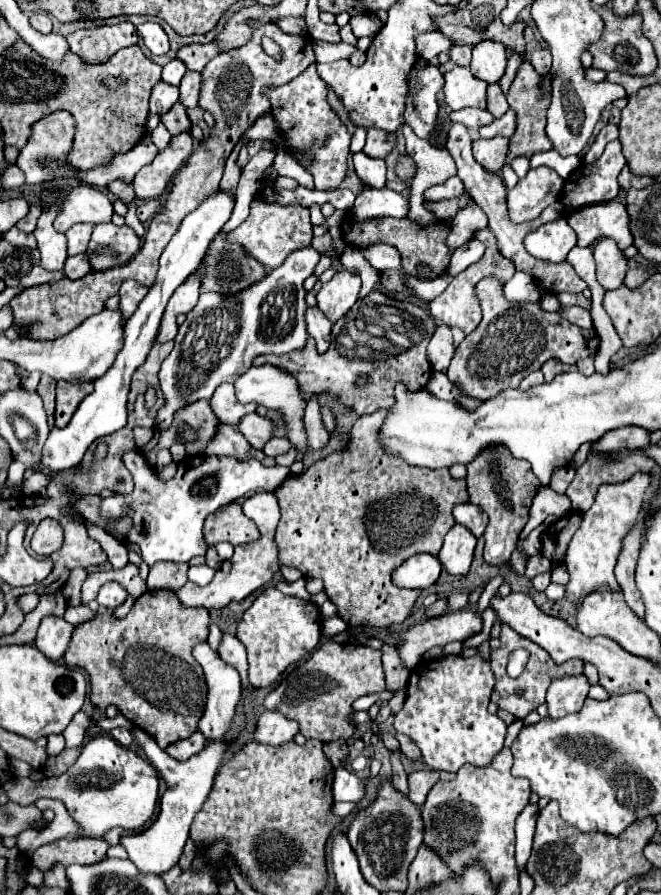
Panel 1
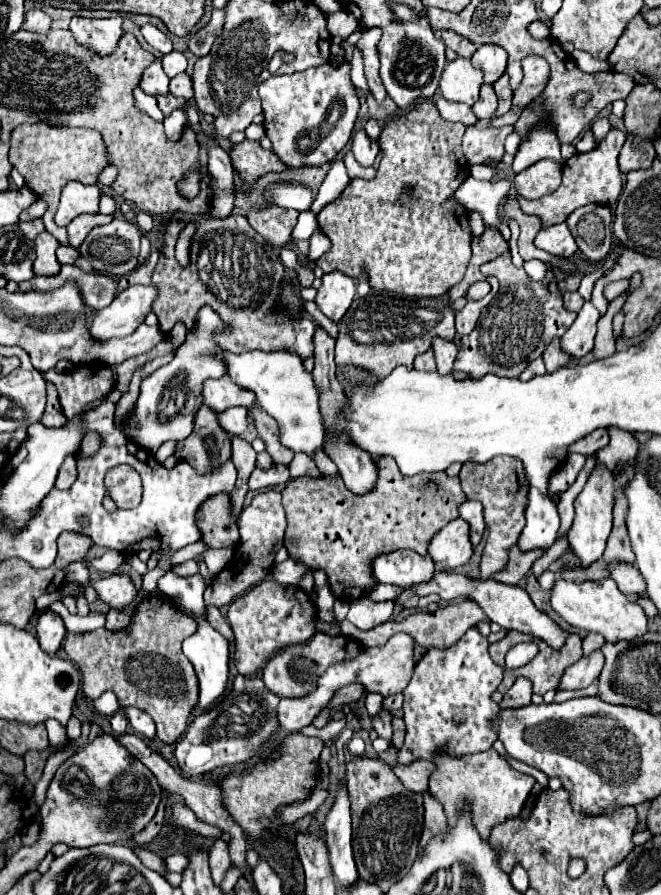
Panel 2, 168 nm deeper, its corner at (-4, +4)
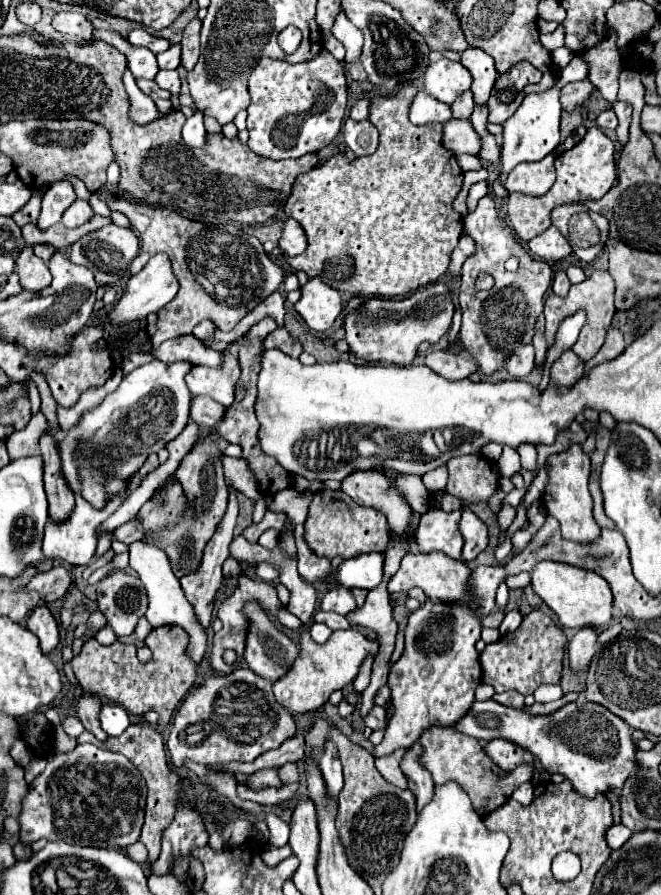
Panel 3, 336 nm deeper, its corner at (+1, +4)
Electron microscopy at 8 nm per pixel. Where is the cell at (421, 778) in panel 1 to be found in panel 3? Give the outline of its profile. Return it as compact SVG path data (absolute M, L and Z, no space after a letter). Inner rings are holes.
M399 748L397 752L375 760L375 766L383 774L383 778L397 788L407 788L407 776L399 770L399 762L403 760L403 754L405 754L405 750Z

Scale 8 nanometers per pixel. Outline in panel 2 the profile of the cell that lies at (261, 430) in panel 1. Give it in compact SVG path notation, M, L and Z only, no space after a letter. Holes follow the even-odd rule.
M228 408L224 412L216 412L218 424L228 434L240 434L248 426L248 410L246 408Z

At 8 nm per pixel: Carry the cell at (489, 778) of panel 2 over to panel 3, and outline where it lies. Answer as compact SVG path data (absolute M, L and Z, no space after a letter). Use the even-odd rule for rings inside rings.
M429 728L423 732L419 742L423 746L423 758L419 762L423 762L423 768L431 772L435 784L443 784L449 780L457 782L469 794L473 808L481 818L485 818L485 814L497 810L503 802L507 802L513 790L533 776L531 766L519 766L519 770L505 772L494 764L475 738L459 734L453 728Z

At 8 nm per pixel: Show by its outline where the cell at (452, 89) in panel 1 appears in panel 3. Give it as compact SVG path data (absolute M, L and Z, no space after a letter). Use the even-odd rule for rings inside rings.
M437 60L425 72L425 90L441 102L455 102L459 94L471 88L471 72L461 62Z

